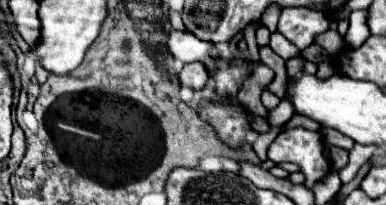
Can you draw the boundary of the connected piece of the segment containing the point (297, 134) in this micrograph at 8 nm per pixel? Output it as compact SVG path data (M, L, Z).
M289 128L289 130L283 130L271 142L271 146L267 150L267 156L269 156L269 160L289 160L289 162L299 164L301 172L307 176L307 180L305 180L307 188L313 188L313 184L317 180L325 178L331 172L331 162L325 156L325 142L323 142L321 134L319 132L311 132L307 128Z

